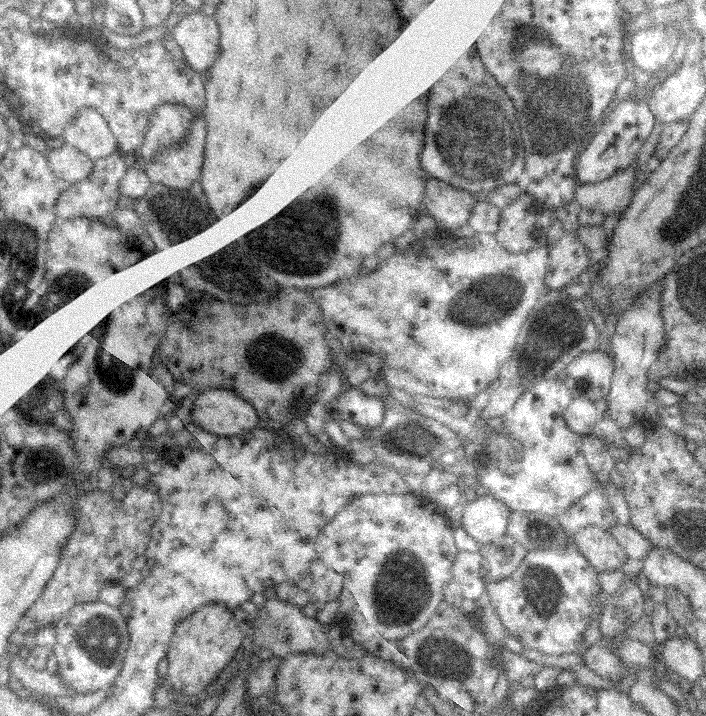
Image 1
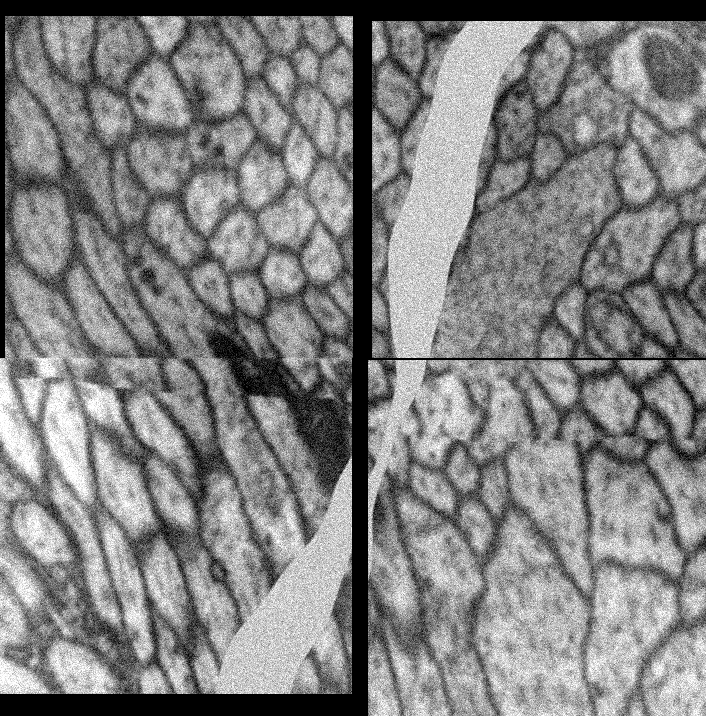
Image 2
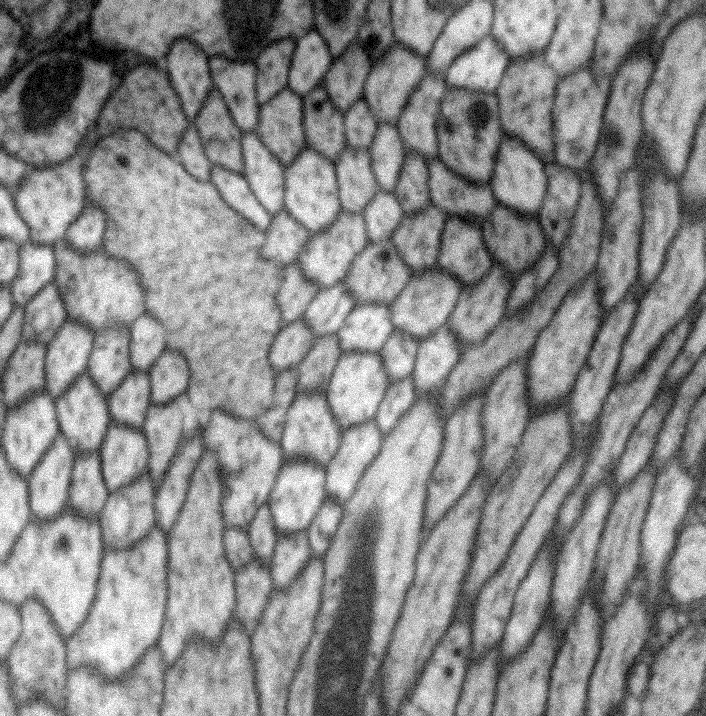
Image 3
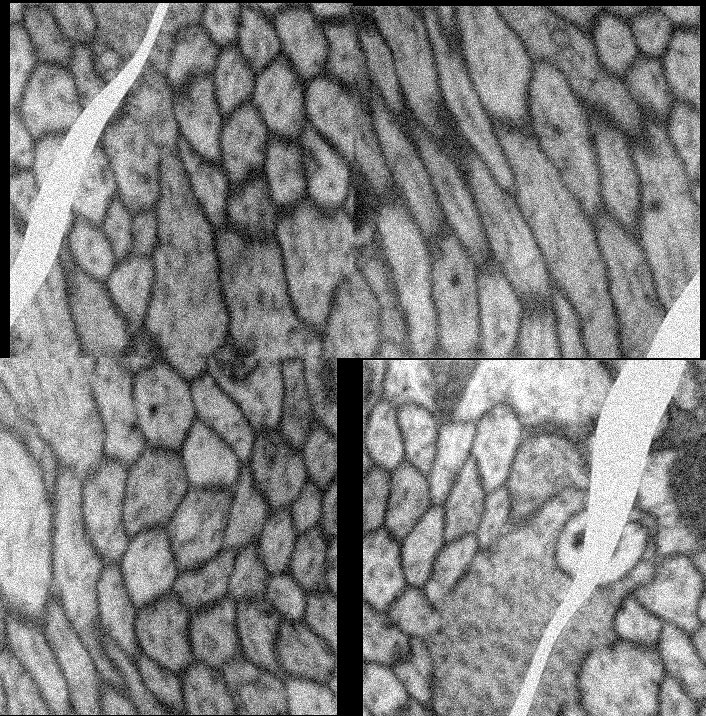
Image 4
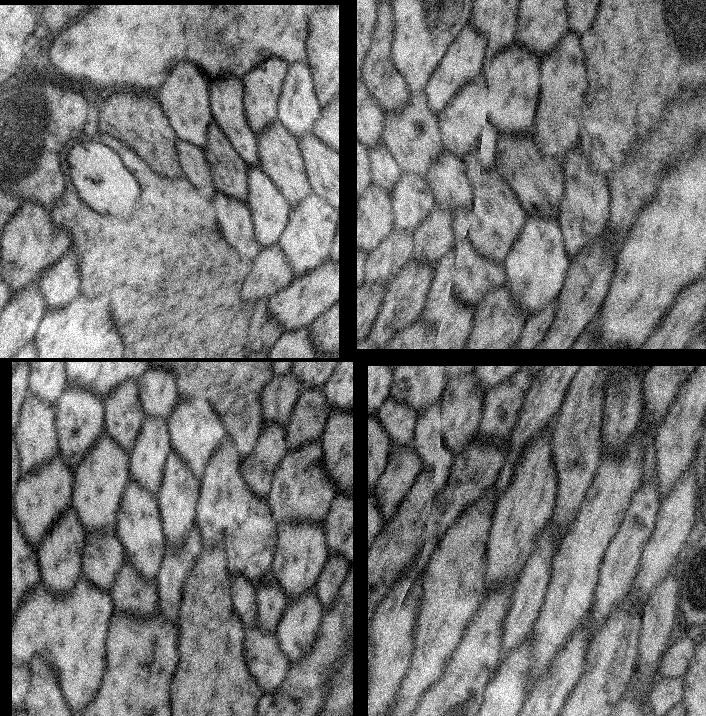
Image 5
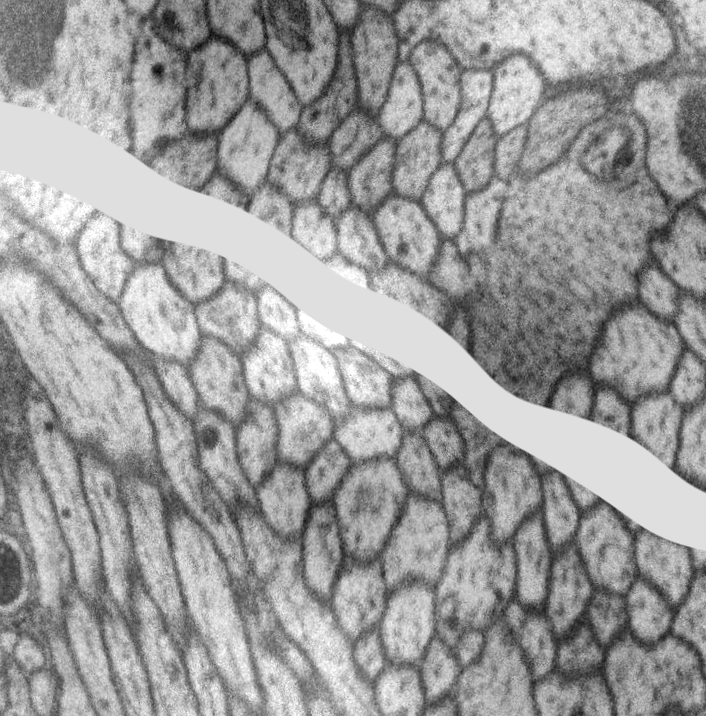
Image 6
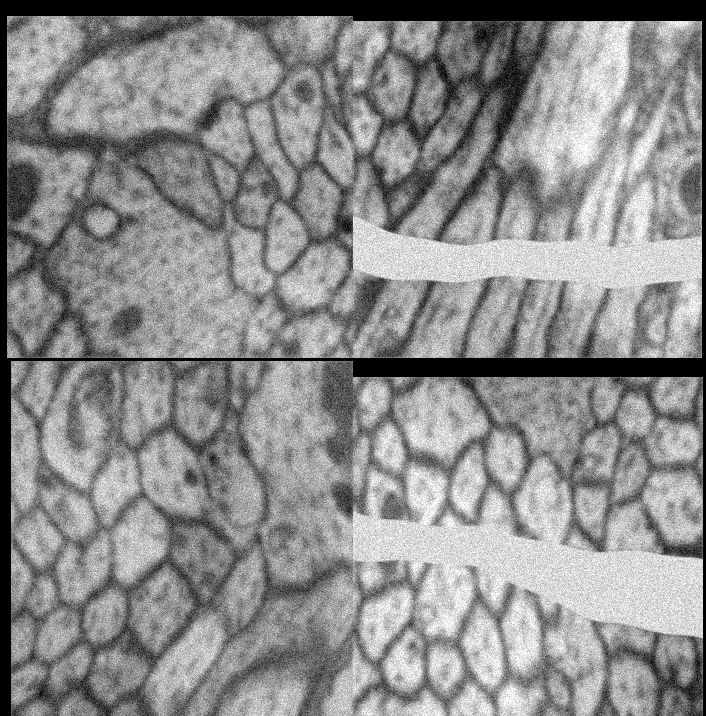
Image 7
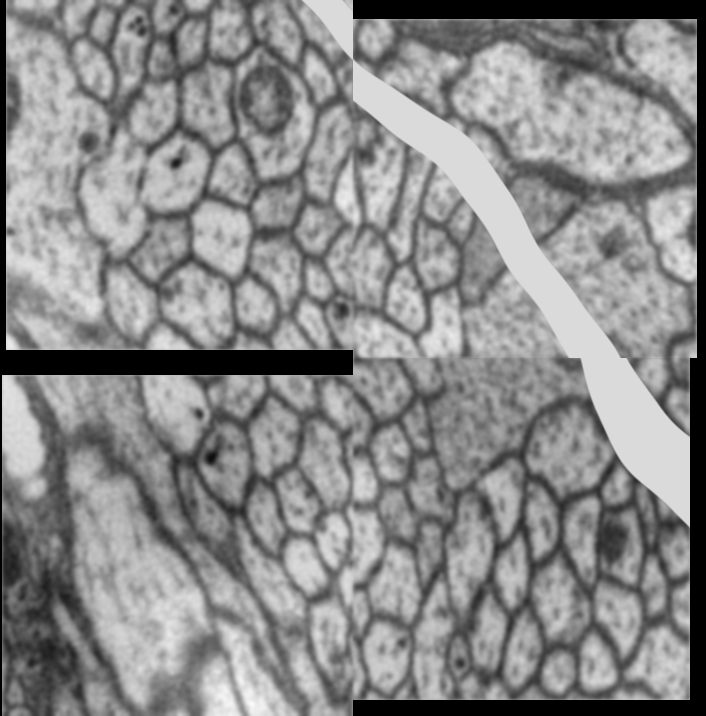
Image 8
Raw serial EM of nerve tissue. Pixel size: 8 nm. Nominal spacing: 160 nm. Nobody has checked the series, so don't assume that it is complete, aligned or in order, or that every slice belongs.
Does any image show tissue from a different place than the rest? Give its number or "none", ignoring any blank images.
1

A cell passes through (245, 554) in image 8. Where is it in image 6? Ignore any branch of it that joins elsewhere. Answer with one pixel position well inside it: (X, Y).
(216, 437)

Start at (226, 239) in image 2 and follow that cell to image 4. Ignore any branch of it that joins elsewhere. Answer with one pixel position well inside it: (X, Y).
(259, 695)

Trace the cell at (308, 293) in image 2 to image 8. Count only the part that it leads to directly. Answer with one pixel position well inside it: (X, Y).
(399, 518)

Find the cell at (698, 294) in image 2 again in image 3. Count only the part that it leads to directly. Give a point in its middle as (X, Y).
(1, 346)

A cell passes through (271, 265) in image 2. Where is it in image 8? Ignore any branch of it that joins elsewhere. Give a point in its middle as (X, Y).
(355, 481)

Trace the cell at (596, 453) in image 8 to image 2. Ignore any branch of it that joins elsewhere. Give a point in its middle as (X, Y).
(641, 234)

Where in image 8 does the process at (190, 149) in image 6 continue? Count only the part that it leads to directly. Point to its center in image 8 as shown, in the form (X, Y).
(164, 250)

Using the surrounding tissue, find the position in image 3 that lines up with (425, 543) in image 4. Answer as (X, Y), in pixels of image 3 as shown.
(269, 192)

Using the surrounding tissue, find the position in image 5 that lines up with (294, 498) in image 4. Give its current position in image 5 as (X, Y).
(384, 126)

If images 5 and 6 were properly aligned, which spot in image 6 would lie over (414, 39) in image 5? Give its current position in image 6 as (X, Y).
(314, 31)

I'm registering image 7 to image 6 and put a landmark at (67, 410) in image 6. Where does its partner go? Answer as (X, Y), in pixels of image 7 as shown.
(285, 714)

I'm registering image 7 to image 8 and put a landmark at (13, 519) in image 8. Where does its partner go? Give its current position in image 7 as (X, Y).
(667, 118)

